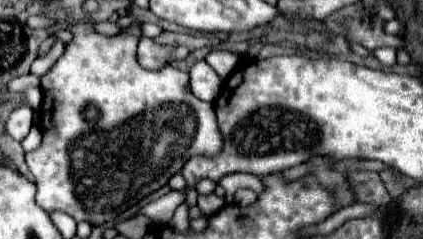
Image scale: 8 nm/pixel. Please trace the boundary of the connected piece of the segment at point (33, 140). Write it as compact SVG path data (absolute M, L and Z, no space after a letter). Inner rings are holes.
M32 127L30 135L22 141L22 147L24 147L24 151L28 153L28 151L36 151L40 145L42 145L42 133L40 133L38 127Z

